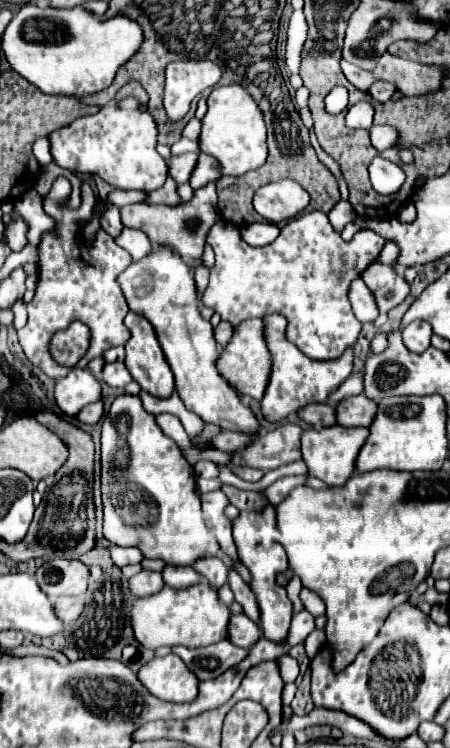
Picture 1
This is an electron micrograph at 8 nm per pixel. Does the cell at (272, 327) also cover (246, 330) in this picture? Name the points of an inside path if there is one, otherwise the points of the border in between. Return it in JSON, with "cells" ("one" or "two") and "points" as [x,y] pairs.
{"cells":"two","points":[[258,404],[260,400],[263,398],[271,374],[270,353],[267,351],[266,340],[263,339],[263,324],[261,318]]}

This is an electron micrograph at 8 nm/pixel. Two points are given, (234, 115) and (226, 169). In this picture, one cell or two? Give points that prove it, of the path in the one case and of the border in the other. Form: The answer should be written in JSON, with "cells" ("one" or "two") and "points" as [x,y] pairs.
{"cells":"one","points":[[234,152]]}

